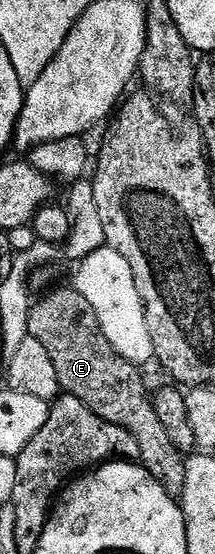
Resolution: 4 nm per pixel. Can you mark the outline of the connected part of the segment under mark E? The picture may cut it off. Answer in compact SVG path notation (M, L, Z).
M75 288L56 290L53 294L46 295L40 303L37 301L31 307L28 333L34 340L38 340L38 344L42 344L42 348L46 348L50 361L54 363L54 372L58 372L58 384L61 391L82 400L82 404L86 404L90 412L102 416L102 420L126 428L130 436L138 440L139 465L148 469L150 476L154 476L154 480L158 480L170 492L179 491L183 487L186 474L185 455L170 444L166 429L158 420L158 415L152 407L153 399L150 397L150 390L144 387L144 382L140 379L141 367L123 359L106 340L98 318L90 304L86 302L86 298Z

